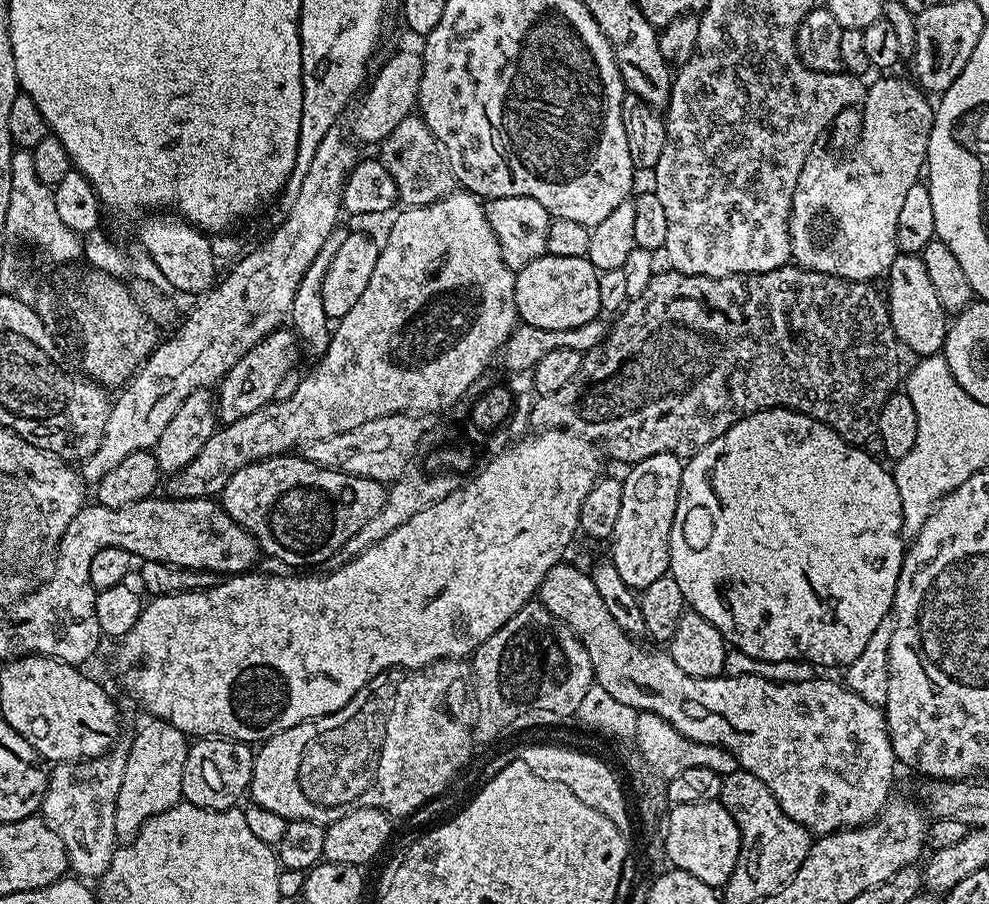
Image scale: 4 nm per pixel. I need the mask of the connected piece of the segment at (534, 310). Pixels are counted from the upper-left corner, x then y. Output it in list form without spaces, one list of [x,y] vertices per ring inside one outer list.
[[[547,254],[534,258],[530,266],[515,273],[514,302],[516,315],[521,321],[530,326],[539,326],[541,330],[570,330],[574,326],[583,326],[585,322],[597,319],[601,315],[598,302],[598,278],[600,273],[588,261],[587,256],[578,258],[558,258]]]

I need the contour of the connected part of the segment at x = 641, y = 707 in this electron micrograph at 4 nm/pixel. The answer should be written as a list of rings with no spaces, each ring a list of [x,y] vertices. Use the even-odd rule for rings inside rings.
[[[561,562],[548,571],[544,581],[540,583],[538,603],[546,606],[546,610],[550,610],[550,614],[554,614],[562,623],[567,624],[568,629],[586,646],[586,650],[590,654],[592,675],[595,683],[602,690],[606,690],[606,694],[611,694],[613,698],[618,698],[618,702],[626,702],[626,706],[635,708],[637,712],[653,712],[662,718],[666,718],[666,722],[670,722],[670,726],[674,726],[674,730],[686,734],[686,738],[690,738],[694,742],[713,744],[719,748],[730,750],[730,754],[736,756],[737,765],[743,771],[754,774],[754,778],[766,782],[766,786],[770,790],[770,794],[774,794],[778,806],[782,806],[784,813],[790,818],[794,818],[794,822],[801,824],[808,832],[811,832],[813,837],[829,836],[831,832],[843,832],[846,828],[862,828],[870,821],[876,819],[881,810],[888,805],[890,799],[888,791],[892,788],[892,775],[895,774],[896,768],[898,769],[898,761],[892,749],[888,723],[884,717],[884,709],[881,705],[866,702],[866,698],[858,698],[858,694],[851,692],[839,679],[836,679],[836,681],[813,678],[806,682],[779,684],[777,680],[767,680],[757,676],[729,676],[725,674],[723,676],[715,676],[714,678],[694,678],[690,674],[683,672],[674,663],[674,658],[667,650],[660,649],[659,652],[656,648],[643,648],[639,644],[641,642],[639,639],[629,636],[627,632],[623,632],[618,626],[618,622],[614,622],[614,618],[610,618],[610,610],[606,610],[606,602],[602,602],[602,597],[599,596],[591,575],[587,571],[583,572],[582,569],[575,568],[574,565],[568,563]]]

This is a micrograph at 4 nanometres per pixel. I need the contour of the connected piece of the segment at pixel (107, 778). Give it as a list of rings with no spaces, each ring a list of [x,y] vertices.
[[[117,746],[106,755],[96,756],[92,760],[57,763],[53,767],[56,769],[48,772],[48,789],[43,802],[40,803],[42,819],[56,831],[58,838],[62,838],[62,842],[66,846],[69,869],[77,877],[88,882],[99,881],[100,876],[106,874],[106,866],[110,866],[112,856],[118,847],[114,814],[118,802],[118,789],[122,786],[122,774],[126,774],[127,757],[127,747]]]

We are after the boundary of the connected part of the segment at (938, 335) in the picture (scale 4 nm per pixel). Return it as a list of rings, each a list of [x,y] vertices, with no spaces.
[[[900,252],[894,258],[894,262],[890,262],[886,273],[887,280],[888,313],[896,339],[907,351],[909,348],[913,352],[913,357],[937,355],[946,342],[950,316],[944,311],[942,302],[938,302],[938,294],[934,291],[926,271],[926,262],[922,262],[917,253]]]

